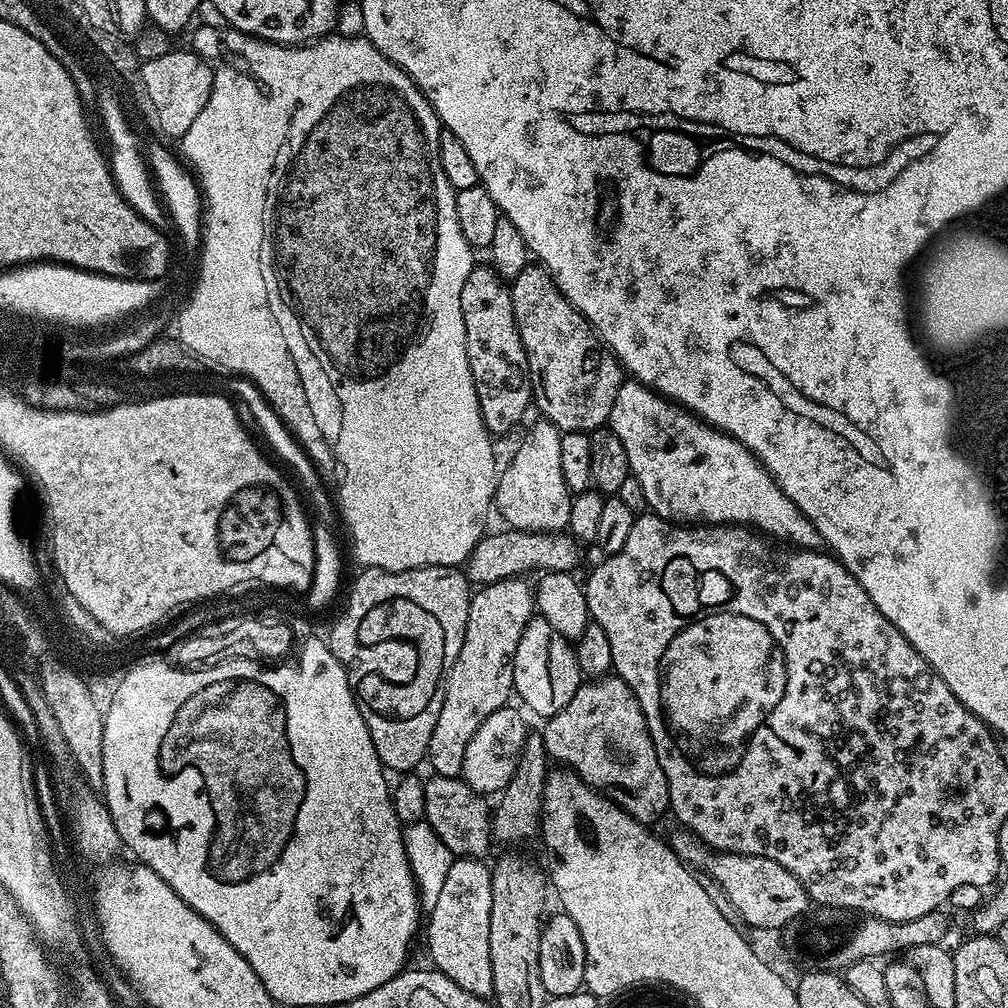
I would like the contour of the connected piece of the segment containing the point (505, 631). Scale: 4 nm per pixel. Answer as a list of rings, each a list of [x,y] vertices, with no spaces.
[[[513,578],[510,580],[499,580],[493,584],[483,585],[479,590],[471,593],[468,601],[468,621],[466,622],[466,634],[462,642],[462,650],[458,650],[458,658],[452,663],[452,668],[447,674],[444,681],[444,701],[442,702],[442,710],[438,714],[438,722],[434,722],[434,734],[430,734],[430,746],[426,757],[427,767],[432,767],[431,770],[438,776],[459,777],[464,770],[464,759],[466,758],[466,746],[470,746],[470,738],[474,738],[474,730],[478,730],[478,726],[482,726],[482,722],[486,722],[486,718],[490,718],[490,714],[494,714],[494,710],[505,707],[509,703],[508,695],[513,695],[514,689],[512,686],[512,675],[514,674],[514,650],[518,650],[518,638],[522,638],[522,630],[526,630],[526,626],[534,615],[536,606],[536,598],[534,588],[531,583],[527,584],[527,579]]]

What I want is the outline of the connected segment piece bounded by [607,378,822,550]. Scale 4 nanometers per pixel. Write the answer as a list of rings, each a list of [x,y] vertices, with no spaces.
[[[628,378],[614,398],[607,427],[618,434],[622,446],[626,446],[626,458],[630,458],[630,473],[636,476],[642,486],[647,507],[664,520],[680,526],[751,526],[755,531],[776,542],[787,542],[800,550],[816,550],[822,541],[818,530],[786,498],[786,494],[776,484],[776,479],[765,470],[760,459],[742,442],[704,423],[695,412],[681,408],[674,400],[660,395],[653,388]]]

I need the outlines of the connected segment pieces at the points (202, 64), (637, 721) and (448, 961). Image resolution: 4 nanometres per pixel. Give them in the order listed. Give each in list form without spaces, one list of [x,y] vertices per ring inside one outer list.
[[[173,50],[162,54],[162,58],[143,61],[139,65],[139,83],[156,111],[161,130],[168,136],[182,138],[210,98],[212,65],[199,52]]]
[[[609,674],[581,683],[574,698],[570,698],[570,702],[566,702],[566,706],[562,706],[556,716],[547,717],[545,724],[548,725],[542,728],[542,735],[549,757],[578,773],[596,791],[615,800],[618,807],[629,812],[635,820],[645,826],[652,826],[663,812],[669,811],[666,774],[658,762],[658,754],[650,738],[642,706],[638,706],[638,698],[621,676]]]
[[[456,858],[450,866],[450,872],[446,876],[446,882],[443,883],[442,891],[439,892],[438,902],[430,911],[430,915],[426,920],[426,932],[428,928],[428,952],[432,955],[431,963],[437,972],[446,974],[446,978],[450,978],[450,982],[458,982],[458,986],[462,986],[462,990],[466,990],[475,996],[483,996],[485,998],[492,996],[492,987],[494,986],[494,970],[490,970],[490,906],[492,905],[492,870],[491,867],[480,858]]]

